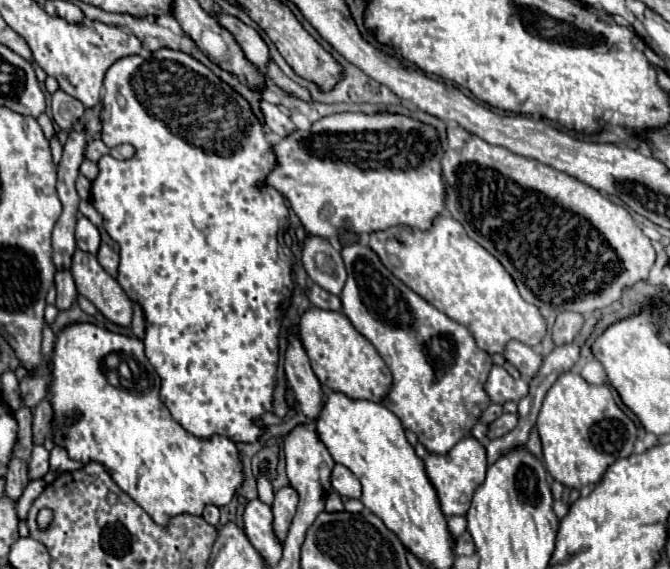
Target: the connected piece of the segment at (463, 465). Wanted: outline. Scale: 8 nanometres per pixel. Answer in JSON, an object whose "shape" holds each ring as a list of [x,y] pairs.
{"shape":[[[471,437],[469,439],[461,439],[445,455],[429,453],[429,457],[425,459],[425,471],[427,471],[427,477],[429,477],[431,485],[437,491],[441,513],[445,517],[465,515],[467,513],[467,507],[471,505],[471,495],[483,483],[483,475],[487,471],[485,449],[483,449],[483,445],[477,439],[471,439]]]}

